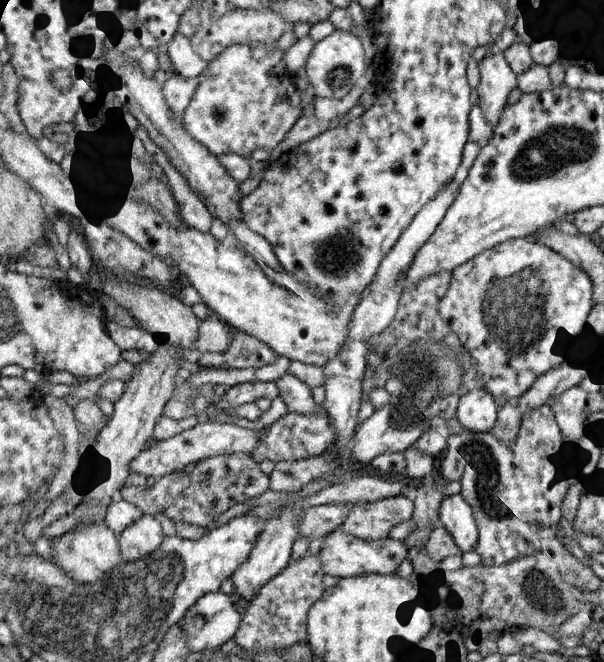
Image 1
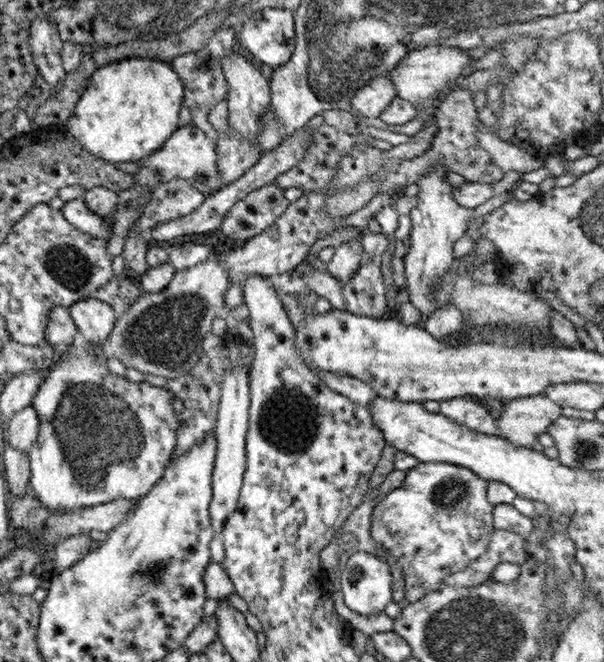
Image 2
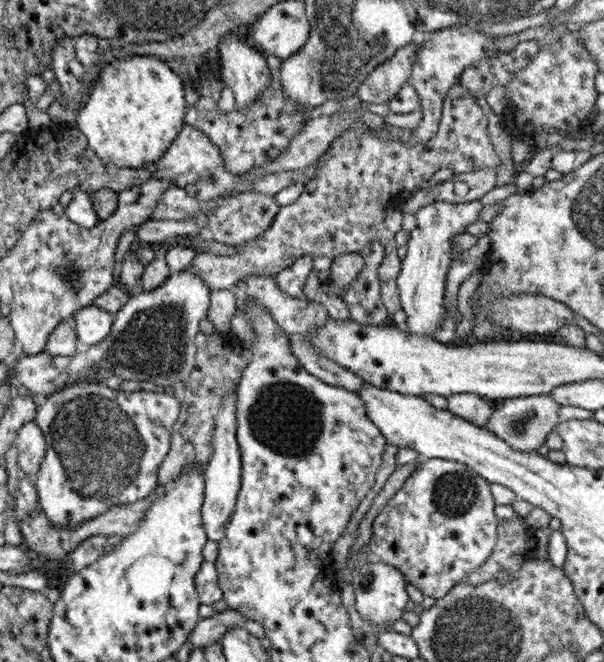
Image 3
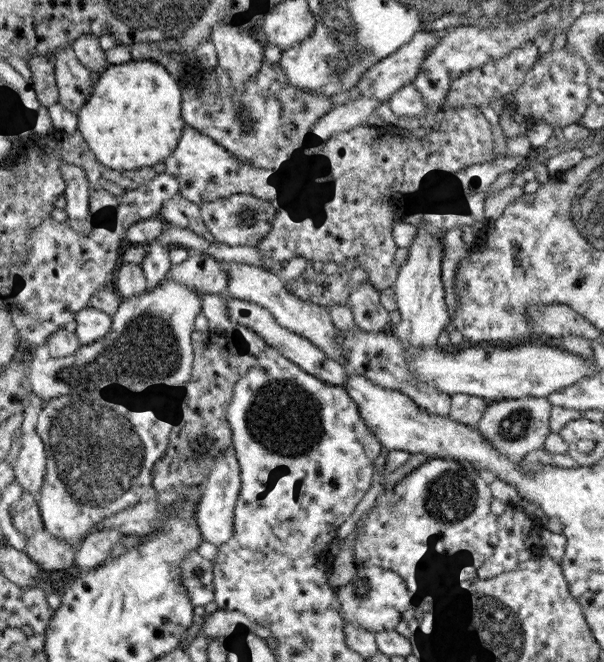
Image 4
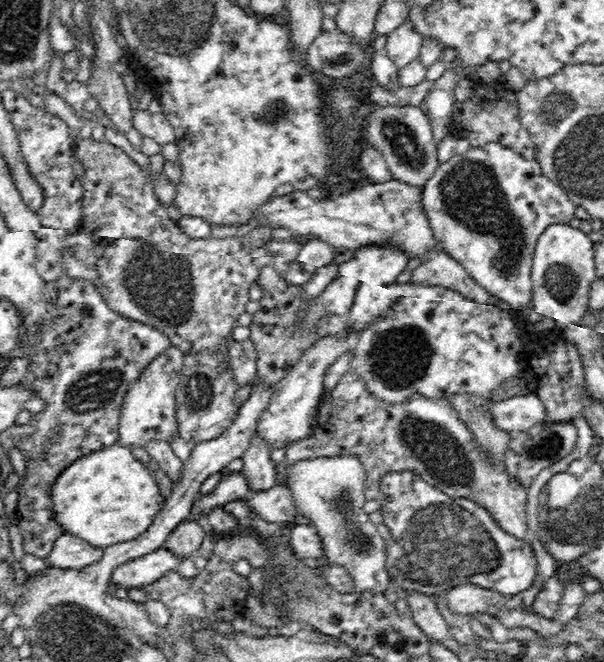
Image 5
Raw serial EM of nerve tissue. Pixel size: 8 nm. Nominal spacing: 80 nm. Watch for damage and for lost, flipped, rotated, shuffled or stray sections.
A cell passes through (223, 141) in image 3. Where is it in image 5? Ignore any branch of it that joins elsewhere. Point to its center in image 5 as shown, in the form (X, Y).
(86, 358)

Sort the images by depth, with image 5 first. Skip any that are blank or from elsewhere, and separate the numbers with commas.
5, 4, 3, 2, 1

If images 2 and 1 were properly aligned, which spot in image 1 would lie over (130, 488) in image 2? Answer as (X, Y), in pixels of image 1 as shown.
(515, 248)

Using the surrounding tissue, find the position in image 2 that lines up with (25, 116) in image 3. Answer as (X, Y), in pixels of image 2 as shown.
(15, 120)

